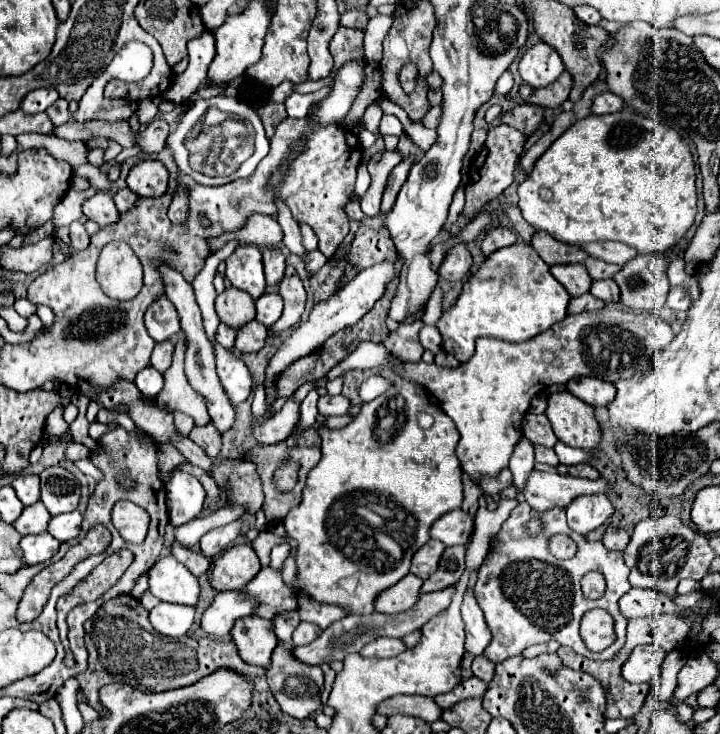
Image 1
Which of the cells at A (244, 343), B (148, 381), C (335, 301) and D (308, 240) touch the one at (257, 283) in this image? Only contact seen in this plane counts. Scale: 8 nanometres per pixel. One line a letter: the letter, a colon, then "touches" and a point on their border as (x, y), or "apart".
A: apart
B: apart
C: apart
D: apart

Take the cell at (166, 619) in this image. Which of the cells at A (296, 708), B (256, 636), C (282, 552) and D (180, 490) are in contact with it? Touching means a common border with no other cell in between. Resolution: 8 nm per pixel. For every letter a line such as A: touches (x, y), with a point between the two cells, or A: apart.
A: apart
B: apart
C: apart
D: apart

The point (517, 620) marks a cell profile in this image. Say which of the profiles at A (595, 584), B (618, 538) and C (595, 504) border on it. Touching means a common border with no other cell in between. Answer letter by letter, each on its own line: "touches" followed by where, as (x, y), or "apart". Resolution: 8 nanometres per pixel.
A: touches (604, 590)
B: touches (610, 549)
C: touches (570, 527)

